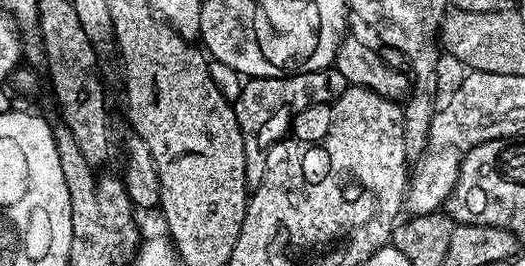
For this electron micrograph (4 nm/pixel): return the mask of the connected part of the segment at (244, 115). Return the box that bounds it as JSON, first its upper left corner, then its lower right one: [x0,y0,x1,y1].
[233,68,348,188]

